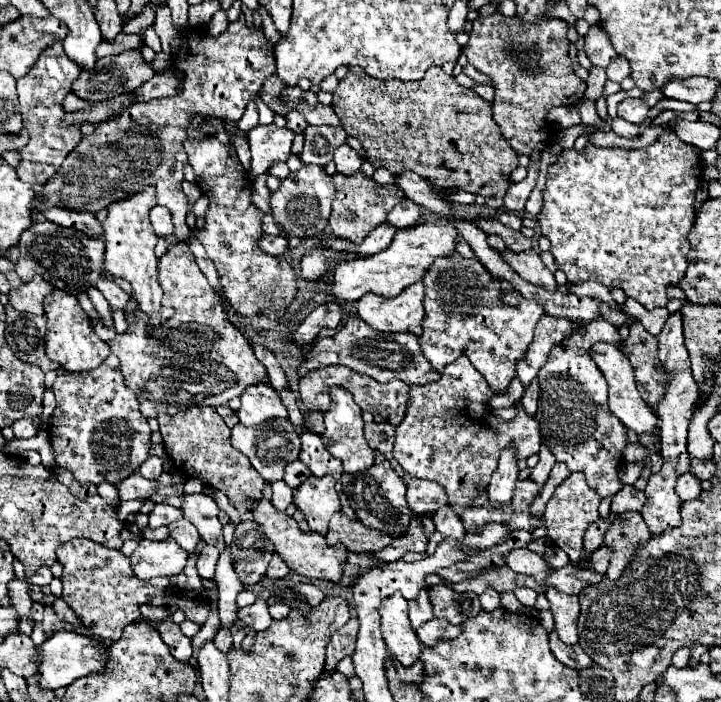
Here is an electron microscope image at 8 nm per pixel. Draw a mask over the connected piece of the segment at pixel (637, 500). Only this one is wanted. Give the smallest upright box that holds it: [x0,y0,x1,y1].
[611,485,645,515]

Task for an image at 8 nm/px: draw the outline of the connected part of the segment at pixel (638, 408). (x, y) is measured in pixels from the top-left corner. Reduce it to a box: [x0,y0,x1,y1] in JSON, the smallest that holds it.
[591,343,657,435]

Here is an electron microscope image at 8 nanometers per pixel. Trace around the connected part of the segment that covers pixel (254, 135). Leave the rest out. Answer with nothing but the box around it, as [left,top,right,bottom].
[249,125,293,177]

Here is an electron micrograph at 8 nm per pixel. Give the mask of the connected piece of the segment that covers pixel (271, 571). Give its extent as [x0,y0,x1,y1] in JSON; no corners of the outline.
[267,553,289,579]

